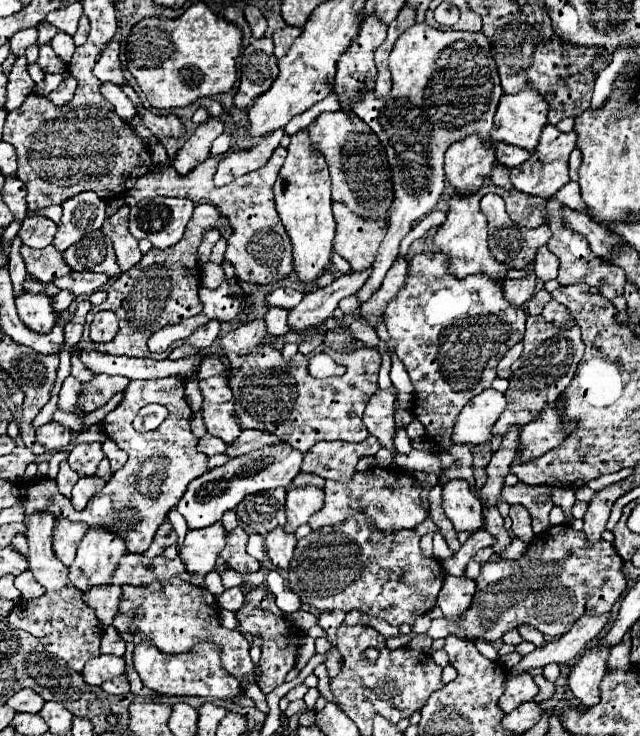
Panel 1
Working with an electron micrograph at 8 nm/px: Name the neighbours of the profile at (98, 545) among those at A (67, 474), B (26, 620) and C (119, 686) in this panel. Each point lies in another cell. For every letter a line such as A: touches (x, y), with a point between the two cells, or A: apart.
A: apart
B: touches (71, 581)
C: apart

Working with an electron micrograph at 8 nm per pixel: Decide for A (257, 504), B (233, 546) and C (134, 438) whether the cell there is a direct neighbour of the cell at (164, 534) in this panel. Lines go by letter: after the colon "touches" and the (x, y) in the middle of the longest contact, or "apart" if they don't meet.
A: apart
B: apart
C: touches (153, 536)

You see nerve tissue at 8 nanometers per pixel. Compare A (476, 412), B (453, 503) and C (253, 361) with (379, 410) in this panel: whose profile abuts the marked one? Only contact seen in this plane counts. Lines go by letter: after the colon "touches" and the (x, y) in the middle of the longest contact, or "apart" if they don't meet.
A: apart
B: apart
C: touches (364, 410)

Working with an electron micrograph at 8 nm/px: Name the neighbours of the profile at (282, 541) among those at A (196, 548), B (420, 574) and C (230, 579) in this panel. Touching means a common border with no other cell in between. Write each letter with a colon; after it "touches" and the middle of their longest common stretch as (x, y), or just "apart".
A: apart
B: touches (293, 554)
C: apart

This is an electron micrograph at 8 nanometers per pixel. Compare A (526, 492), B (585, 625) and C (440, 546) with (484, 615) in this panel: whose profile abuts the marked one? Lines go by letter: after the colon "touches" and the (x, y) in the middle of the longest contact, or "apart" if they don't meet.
A: touches (541, 531)
B: touches (580, 618)
C: apart

